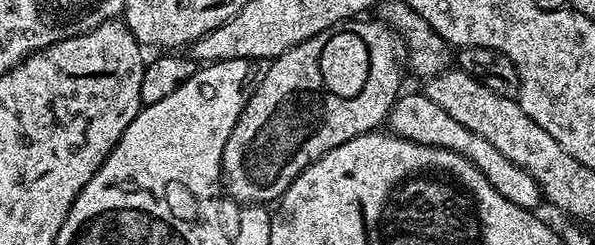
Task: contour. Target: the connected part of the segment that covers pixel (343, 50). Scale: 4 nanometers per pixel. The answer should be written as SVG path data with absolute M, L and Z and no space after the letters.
M369 18L342 20L334 28L328 28L311 38L307 38L307 42L299 42L299 46L287 50L282 56L277 57L276 60L266 67L269 69L266 70L265 77L258 82L257 89L251 92L251 95L246 99L241 117L235 122L235 126L227 138L227 146L223 146L223 154L221 155L221 182L224 191L232 199L236 200L238 204L242 206L251 204L265 206L270 202L280 200L281 196L291 186L291 182L295 182L295 178L299 178L299 174L303 170L307 170L307 166L311 166L316 160L323 158L323 154L327 154L331 150L343 146L343 142L351 142L351 138L380 129L388 121L389 111L393 109L393 104L397 101L397 97L402 95L403 92L403 88L401 88L401 68L397 65L399 40L393 29L381 23L380 19L365 19Z

